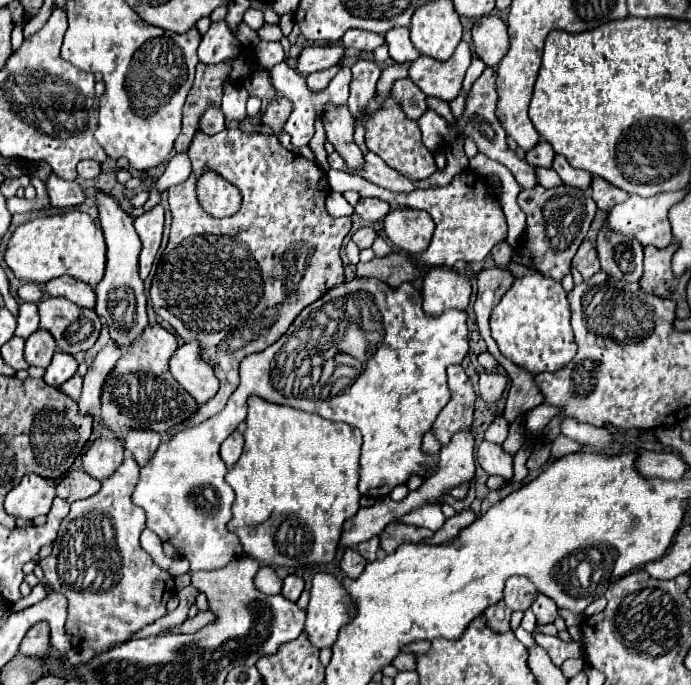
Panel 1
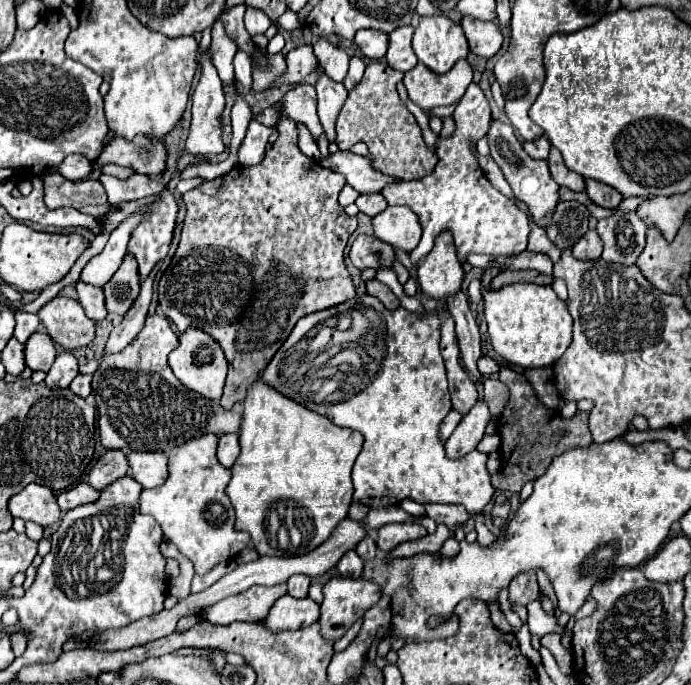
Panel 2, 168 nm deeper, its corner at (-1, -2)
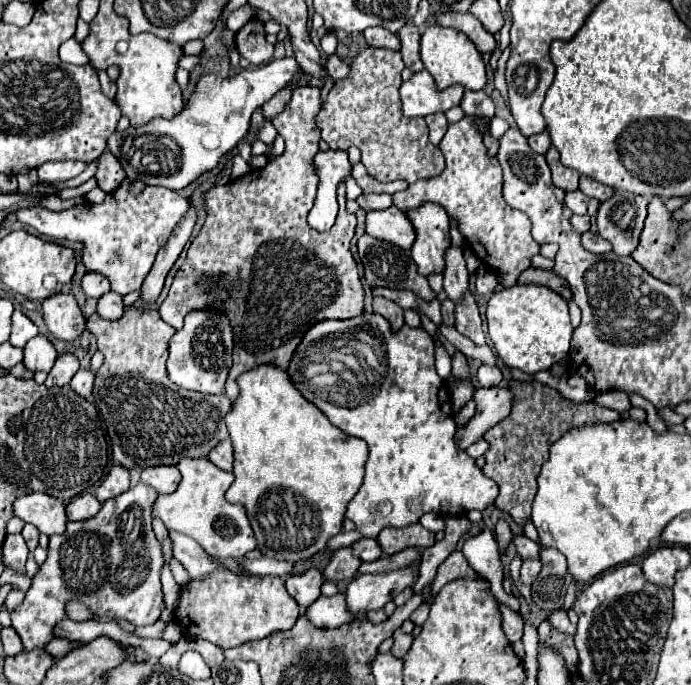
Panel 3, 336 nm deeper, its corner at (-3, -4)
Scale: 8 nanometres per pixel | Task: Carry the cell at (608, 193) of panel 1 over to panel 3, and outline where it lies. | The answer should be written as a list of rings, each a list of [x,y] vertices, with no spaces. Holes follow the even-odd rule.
[[[581,177],[579,181],[579,189],[589,195],[589,197],[595,197],[597,201],[607,201],[611,195],[613,195],[613,189],[595,181],[595,179],[589,179],[589,177]]]

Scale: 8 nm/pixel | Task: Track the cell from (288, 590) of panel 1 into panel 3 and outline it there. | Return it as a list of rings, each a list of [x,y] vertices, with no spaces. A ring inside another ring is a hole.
[[[309,569],[307,573],[287,577],[287,581],[285,581],[289,595],[299,603],[301,609],[305,609],[311,601],[315,601],[321,595],[319,593],[321,583],[323,583],[323,575],[317,569]]]

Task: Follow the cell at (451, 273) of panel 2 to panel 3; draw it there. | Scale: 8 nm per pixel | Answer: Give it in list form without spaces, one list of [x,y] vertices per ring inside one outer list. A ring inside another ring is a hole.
[[[427,203],[425,207],[413,209],[407,213],[415,233],[417,241],[413,243],[413,261],[419,267],[419,273],[423,277],[429,277],[433,273],[445,271],[445,253],[451,247],[449,237],[449,217],[443,207],[435,203]]]

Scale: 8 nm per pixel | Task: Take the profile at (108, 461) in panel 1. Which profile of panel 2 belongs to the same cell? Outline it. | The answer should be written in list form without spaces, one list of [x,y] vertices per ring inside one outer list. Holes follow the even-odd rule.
[[[105,451],[89,475],[89,485],[97,491],[103,491],[105,487],[121,479],[127,473],[127,467],[129,465],[123,451]]]

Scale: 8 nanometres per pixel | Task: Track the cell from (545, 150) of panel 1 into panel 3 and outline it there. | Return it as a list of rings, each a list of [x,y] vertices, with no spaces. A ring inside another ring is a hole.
[[[543,131],[543,133],[539,133],[539,135],[533,135],[533,137],[529,139],[529,145],[531,145],[531,149],[533,149],[533,151],[537,151],[537,153],[545,155],[545,153],[547,153],[547,149],[551,147],[549,133],[547,133],[547,131]]]

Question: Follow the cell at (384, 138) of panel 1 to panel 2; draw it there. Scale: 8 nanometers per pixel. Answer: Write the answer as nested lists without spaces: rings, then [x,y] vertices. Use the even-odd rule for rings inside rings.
[[[385,61],[369,63],[363,79],[349,91],[347,101],[337,115],[337,147],[347,151],[351,145],[363,141],[369,147],[371,165],[375,171],[381,171],[393,179],[421,179],[429,175],[437,165],[437,153],[429,149],[421,137],[421,127],[415,117],[409,113],[407,105],[399,99],[397,83],[403,79],[403,73],[389,67]]]

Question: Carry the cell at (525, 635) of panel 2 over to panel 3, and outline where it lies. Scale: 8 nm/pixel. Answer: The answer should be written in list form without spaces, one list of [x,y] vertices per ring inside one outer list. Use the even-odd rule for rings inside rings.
[[[485,529],[477,537],[469,537],[463,543],[461,551],[463,551],[467,563],[481,577],[485,577],[489,581],[491,593],[515,613],[521,613],[519,600],[503,591],[503,583],[501,583],[503,581],[503,567],[499,561],[499,551],[497,551],[497,543],[493,539],[493,533],[489,529]]]

